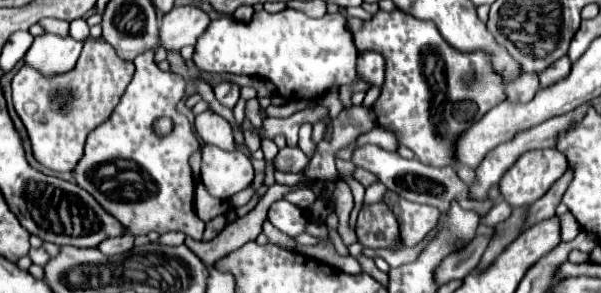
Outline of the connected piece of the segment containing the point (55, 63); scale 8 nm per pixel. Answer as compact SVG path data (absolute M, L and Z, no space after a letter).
M43 33L35 37L33 45L29 47L25 63L41 71L43 75L57 75L75 67L81 49L83 41L77 41L71 35L61 37L55 33Z

